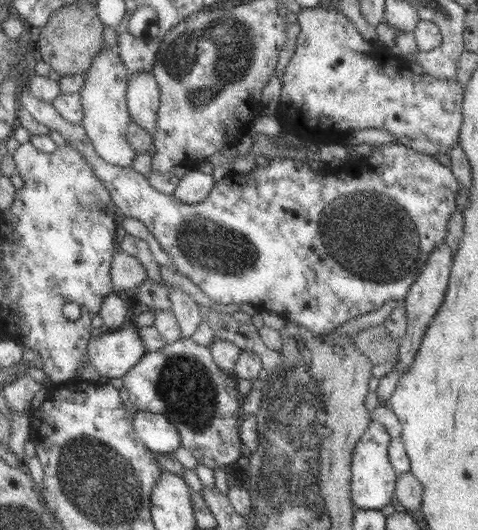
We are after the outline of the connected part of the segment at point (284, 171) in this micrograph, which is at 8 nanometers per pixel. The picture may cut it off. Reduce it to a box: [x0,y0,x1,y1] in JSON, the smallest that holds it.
[18,86,459,334]

